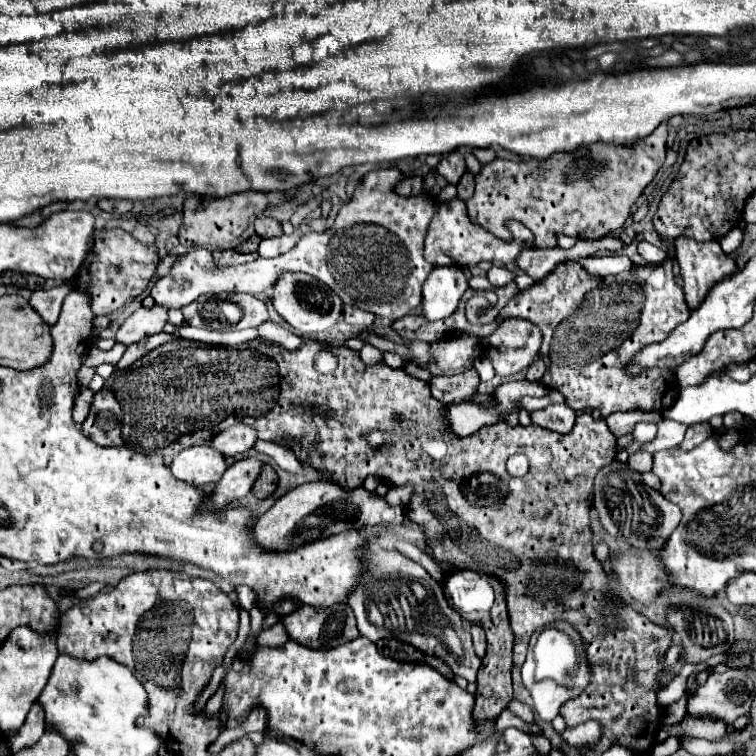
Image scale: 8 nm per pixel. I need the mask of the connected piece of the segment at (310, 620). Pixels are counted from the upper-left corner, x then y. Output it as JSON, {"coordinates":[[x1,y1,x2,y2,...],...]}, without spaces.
{"coordinates":[[341,603,329,607,329,611,299,605,299,609,285,615,281,623,293,641,309,649,333,649,359,637,351,607]]}

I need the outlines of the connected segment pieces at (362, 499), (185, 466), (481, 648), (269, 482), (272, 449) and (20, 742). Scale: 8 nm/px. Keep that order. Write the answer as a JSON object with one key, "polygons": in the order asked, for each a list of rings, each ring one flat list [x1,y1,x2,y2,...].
{"polygons":[[[317,479,311,483,303,483,291,489,289,493,285,493,281,499,277,499,267,513,257,517,253,525,253,535,263,547,287,551,351,527,401,525,403,515,405,515,405,509,397,507,397,515,395,515,395,507,389,505,385,497,379,497,373,491,367,491,365,487,347,491,331,479]],[[211,445,183,449,171,463,171,473,195,487,217,483,227,469,225,457]],[[471,623,470,633,473,639,473,645,475,645,475,651,479,657,483,657,486,653,486,636,485,631,478,623]],[[263,465,261,469,261,475,253,487,253,493,259,497,259,499,267,499,275,493,277,489,277,473,273,471,271,465]],[[259,441,255,449,257,449,259,453,271,455,281,469,285,469,285,471,289,471,289,473,295,473,295,475,301,475,301,471,303,471,303,469,301,469,301,463,299,463,299,459,295,457,295,453,293,453,291,447,287,447,287,445,283,445,283,443,273,443,273,441]],[[35,703,27,715,23,727,19,729,19,735,11,735,9,737,9,749,11,755,15,755,17,751,21,750,21,747,27,747,29,743,37,743,37,739,45,733,45,715,39,707,39,703]]]}

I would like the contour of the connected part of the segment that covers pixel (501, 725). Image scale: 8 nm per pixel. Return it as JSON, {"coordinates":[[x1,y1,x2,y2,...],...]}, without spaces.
{"coordinates":[[505,709,505,711,497,717,497,731,505,731,507,727,517,727,517,729,521,729,521,731,525,731,525,733,543,733,537,723,535,723,535,727,533,727,533,725,527,725,527,723,523,723,517,715,513,715,511,711]]}

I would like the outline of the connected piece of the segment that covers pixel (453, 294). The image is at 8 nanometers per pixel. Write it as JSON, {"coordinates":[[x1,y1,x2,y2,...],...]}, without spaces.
{"coordinates":[[435,267,423,287,423,315,427,319,449,317,467,289,467,275,461,267]]}

